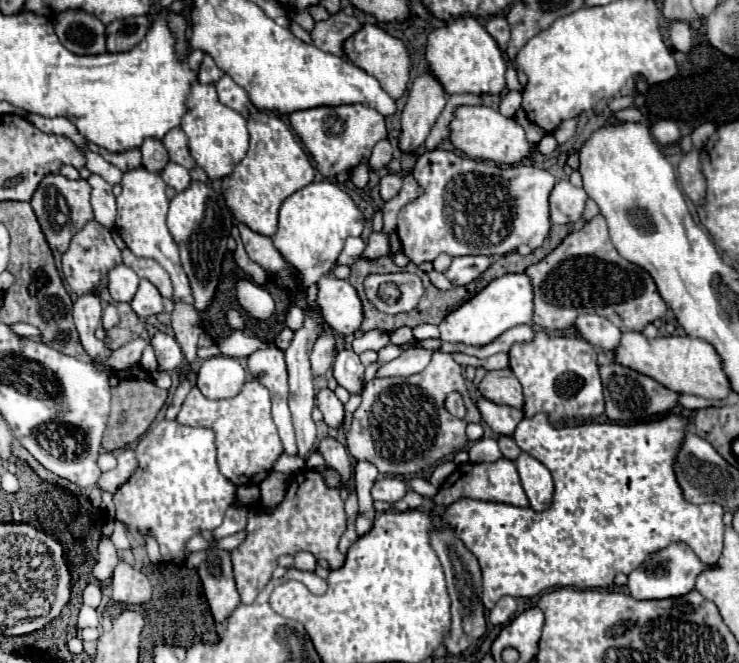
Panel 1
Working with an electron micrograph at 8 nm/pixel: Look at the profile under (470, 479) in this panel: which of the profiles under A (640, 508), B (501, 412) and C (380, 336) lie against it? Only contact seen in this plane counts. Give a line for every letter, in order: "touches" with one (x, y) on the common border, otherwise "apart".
A: touches (486, 501)
B: apart
C: apart

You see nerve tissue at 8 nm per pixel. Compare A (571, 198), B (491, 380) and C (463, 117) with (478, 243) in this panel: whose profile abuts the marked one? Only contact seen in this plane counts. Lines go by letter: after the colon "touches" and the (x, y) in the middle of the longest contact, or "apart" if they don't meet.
A: touches (549, 203)
B: apart
C: touches (488, 160)

